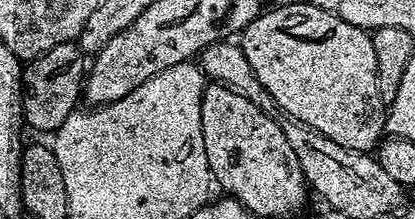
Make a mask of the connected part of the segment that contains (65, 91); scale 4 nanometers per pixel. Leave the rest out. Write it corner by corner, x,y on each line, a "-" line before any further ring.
77,43
52,46
44,54
25,65
22,73
22,119
38,132
53,134
68,118
68,114
76,111
74,104
84,92
84,53

